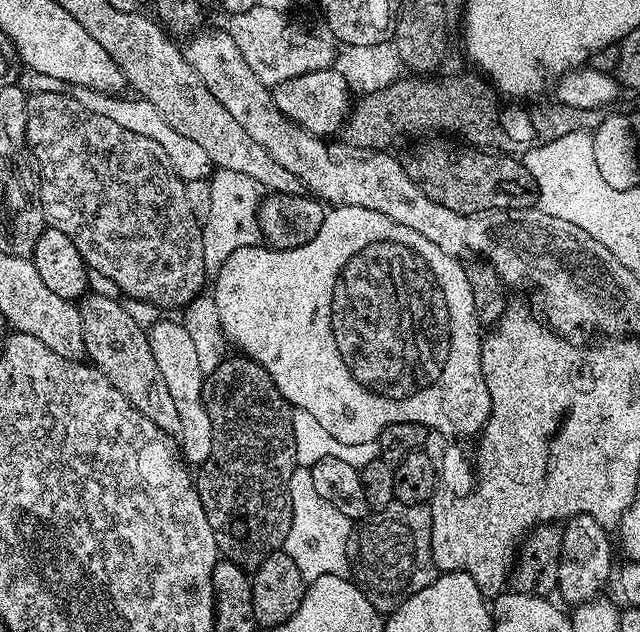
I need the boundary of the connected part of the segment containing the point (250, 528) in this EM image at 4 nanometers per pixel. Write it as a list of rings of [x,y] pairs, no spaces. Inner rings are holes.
[[[240,353],[233,356],[233,359],[225,357],[218,369],[204,376],[200,399],[206,405],[206,413],[210,413],[212,444],[210,457],[206,457],[194,482],[202,509],[206,509],[206,521],[210,521],[210,529],[214,529],[217,552],[242,570],[255,573],[266,557],[283,548],[290,533],[290,477],[298,466],[294,449],[294,408],[282,397],[278,385],[274,385],[270,373],[266,373],[262,365]]]

